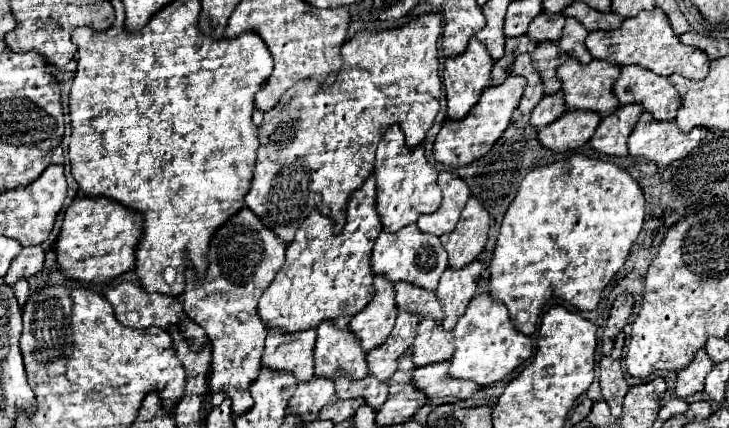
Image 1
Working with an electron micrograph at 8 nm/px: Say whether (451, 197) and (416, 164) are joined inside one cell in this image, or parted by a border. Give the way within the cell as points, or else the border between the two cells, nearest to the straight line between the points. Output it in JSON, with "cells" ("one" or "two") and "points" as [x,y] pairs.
{"cells":"two","points":[[416,223],[421,215],[431,214],[432,212],[435,212],[442,203],[442,189],[440,188],[440,185],[437,181],[439,173]]}

